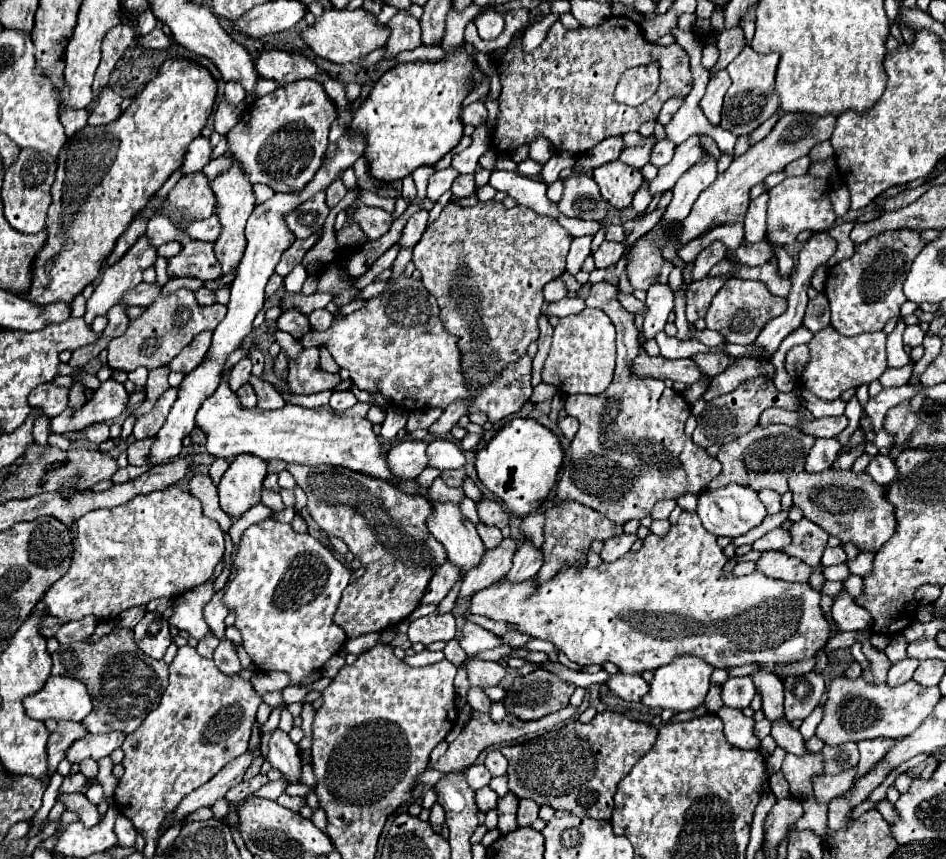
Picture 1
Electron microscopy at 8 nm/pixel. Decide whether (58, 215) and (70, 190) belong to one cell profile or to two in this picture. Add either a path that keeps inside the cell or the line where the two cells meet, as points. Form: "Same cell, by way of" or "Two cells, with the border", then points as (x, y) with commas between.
Same cell, by way of (59, 215)

